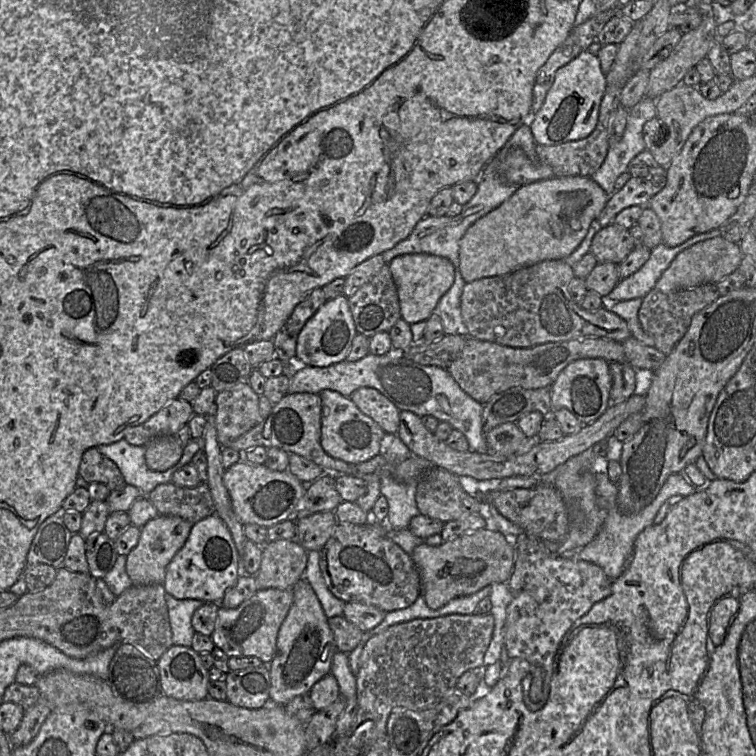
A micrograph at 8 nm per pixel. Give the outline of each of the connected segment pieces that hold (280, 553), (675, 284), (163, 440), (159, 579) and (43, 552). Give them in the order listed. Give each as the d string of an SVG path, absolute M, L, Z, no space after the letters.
M294 540L266 542L262 546L259 570L254 576L257 590L292 589L303 578L307 553Z
M721 236L698 242L675 257L657 281L655 288L668 293L705 284L716 285L738 269L742 258L743 254L739 243L728 241Z
M174 435L156 437L144 447L146 465L156 472L163 472L174 466L180 460L184 448Z
M167 515L148 521L140 529L137 545L126 556L125 569L132 585L163 584L166 567L185 544L192 525L180 517Z
M60 514L48 517L33 537L26 564L47 564L59 568L64 561L72 535L73 533L66 528Z

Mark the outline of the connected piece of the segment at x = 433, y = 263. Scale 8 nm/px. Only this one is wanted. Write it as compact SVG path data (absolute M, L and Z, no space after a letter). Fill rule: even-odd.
M405 254L393 258L389 269L398 291L400 313L409 325L426 321L434 312L440 298L454 282L454 266L447 259L429 254Z

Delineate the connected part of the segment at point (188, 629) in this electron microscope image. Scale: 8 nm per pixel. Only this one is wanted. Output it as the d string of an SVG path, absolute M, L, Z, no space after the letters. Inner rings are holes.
M165 593L168 619L172 632L173 645L190 647L195 634L191 625L191 617L195 610L205 602L193 599L176 599Z

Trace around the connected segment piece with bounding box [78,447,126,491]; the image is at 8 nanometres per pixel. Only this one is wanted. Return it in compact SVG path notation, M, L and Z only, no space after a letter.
M96 447L86 450L82 455L78 475L87 484L98 482L111 491L126 485L116 464L102 455Z

